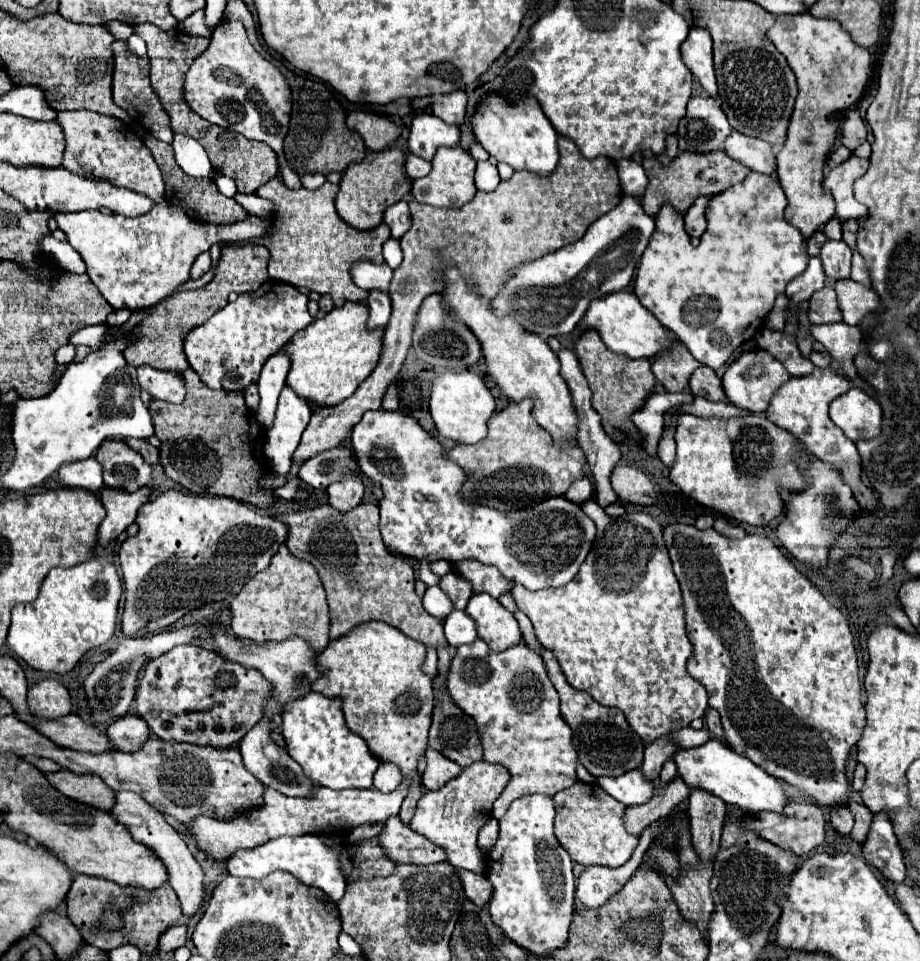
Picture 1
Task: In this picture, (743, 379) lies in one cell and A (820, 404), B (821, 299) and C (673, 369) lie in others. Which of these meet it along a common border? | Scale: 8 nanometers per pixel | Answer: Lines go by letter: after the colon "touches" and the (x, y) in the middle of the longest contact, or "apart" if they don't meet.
A: touches (775, 393)
B: apart
C: apart

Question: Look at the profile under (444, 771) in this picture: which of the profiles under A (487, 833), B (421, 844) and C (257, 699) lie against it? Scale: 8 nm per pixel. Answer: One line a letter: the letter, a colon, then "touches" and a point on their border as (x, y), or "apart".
A: apart
B: apart
C: apart

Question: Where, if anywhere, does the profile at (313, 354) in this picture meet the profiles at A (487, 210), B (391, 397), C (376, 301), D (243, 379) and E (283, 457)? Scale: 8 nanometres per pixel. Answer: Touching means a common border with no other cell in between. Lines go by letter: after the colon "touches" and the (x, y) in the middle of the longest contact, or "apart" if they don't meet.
A: touches (361, 381)
B: apart
C: touches (367, 319)
D: touches (294, 334)
E: touches (296, 394)

